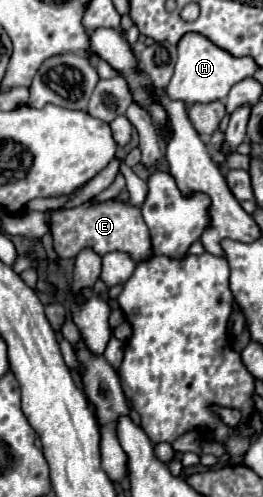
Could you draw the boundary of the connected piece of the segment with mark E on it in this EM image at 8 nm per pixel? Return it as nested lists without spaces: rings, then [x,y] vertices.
[[[108,200],[104,204],[92,204],[86,202],[74,210],[64,212],[52,212],[50,214],[50,230],[54,236],[54,250],[62,258],[74,258],[80,250],[92,248],[100,256],[108,252],[124,252],[130,254],[134,262],[148,260],[152,256],[150,252],[150,232],[142,220],[142,212],[136,206],[122,204]]]

